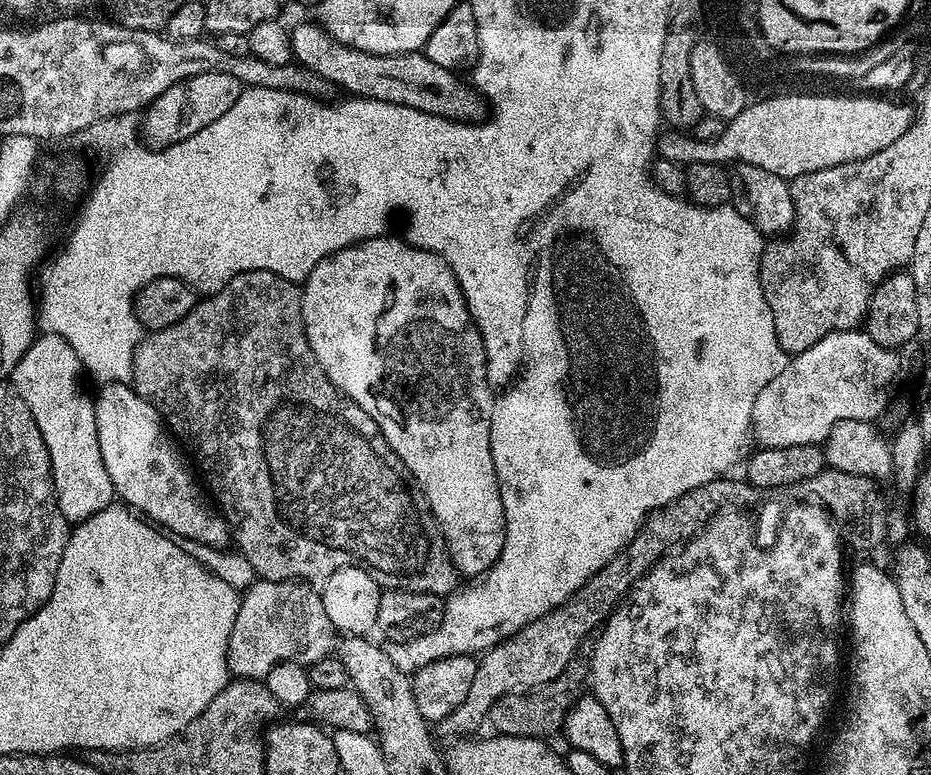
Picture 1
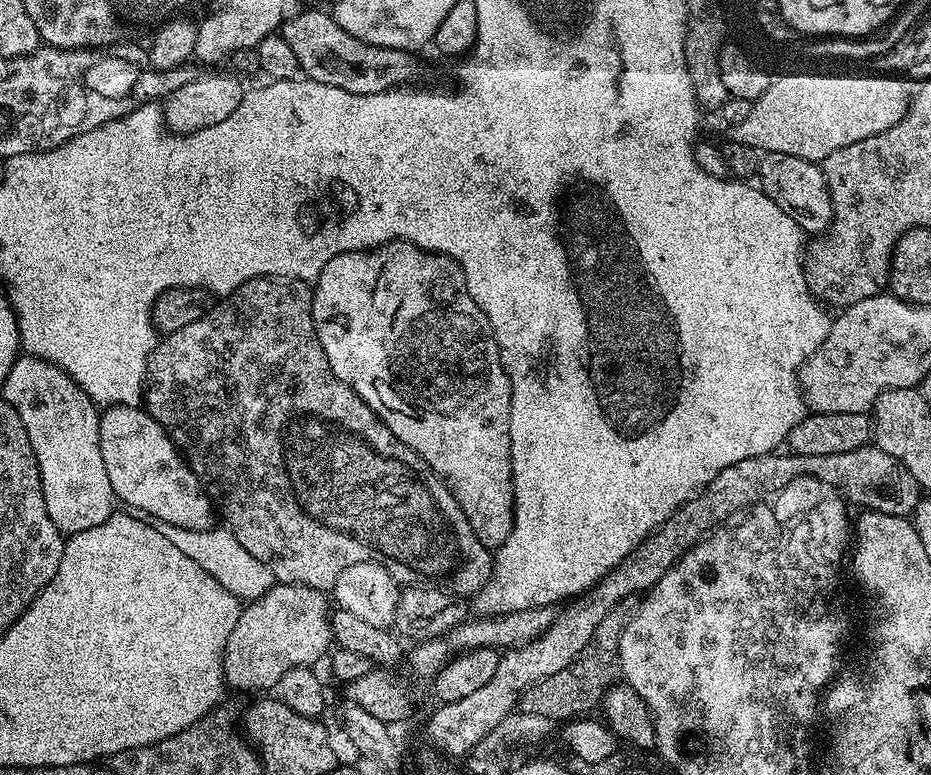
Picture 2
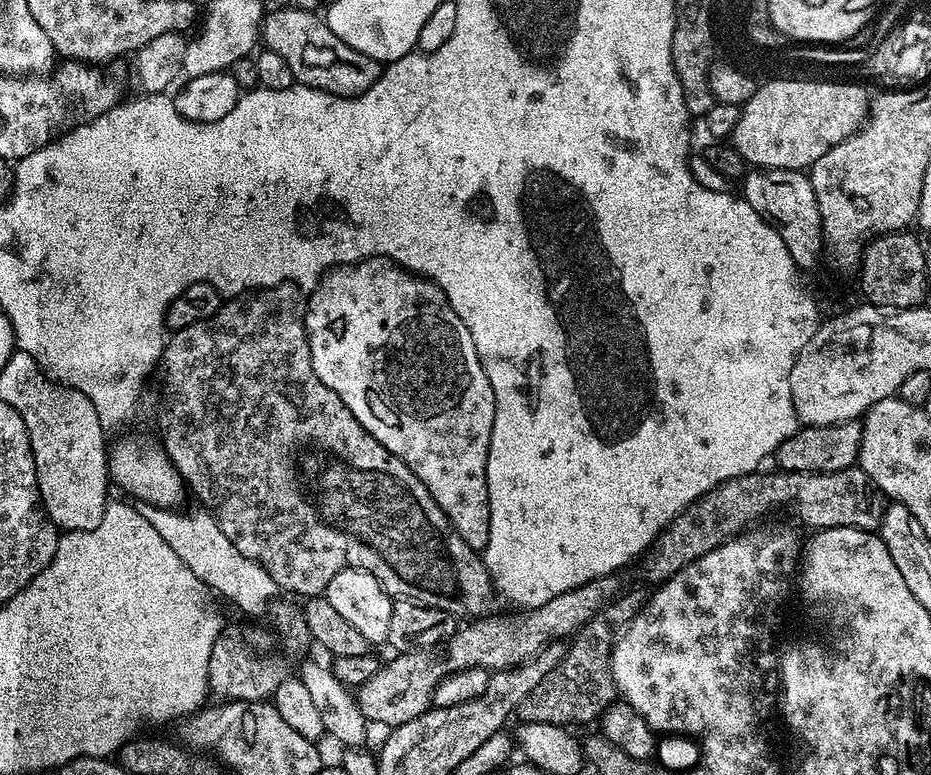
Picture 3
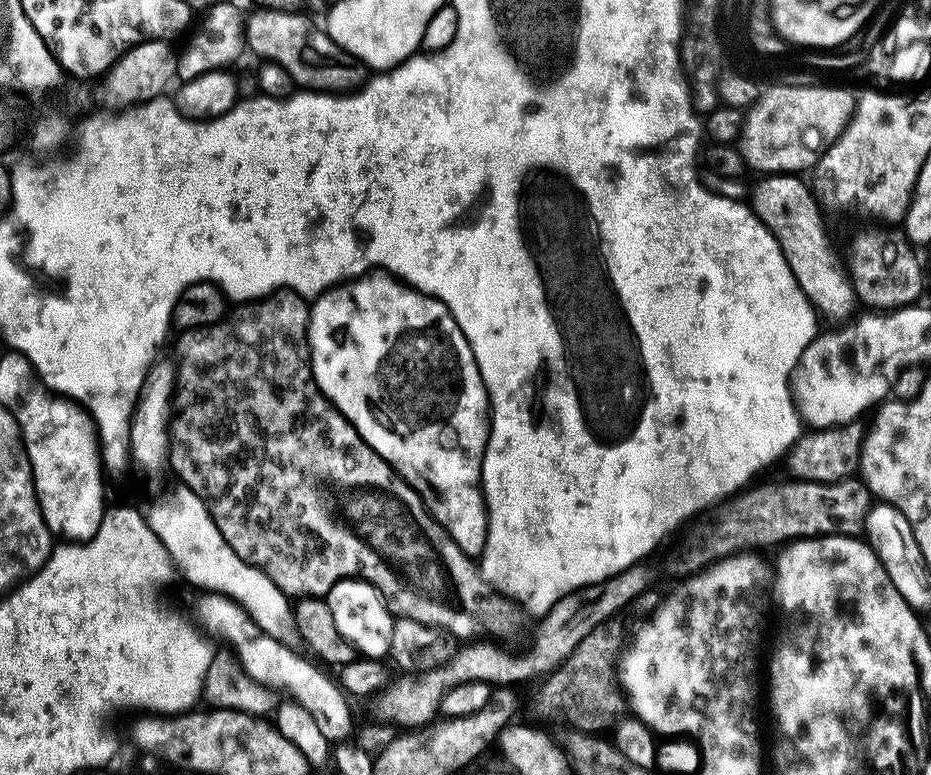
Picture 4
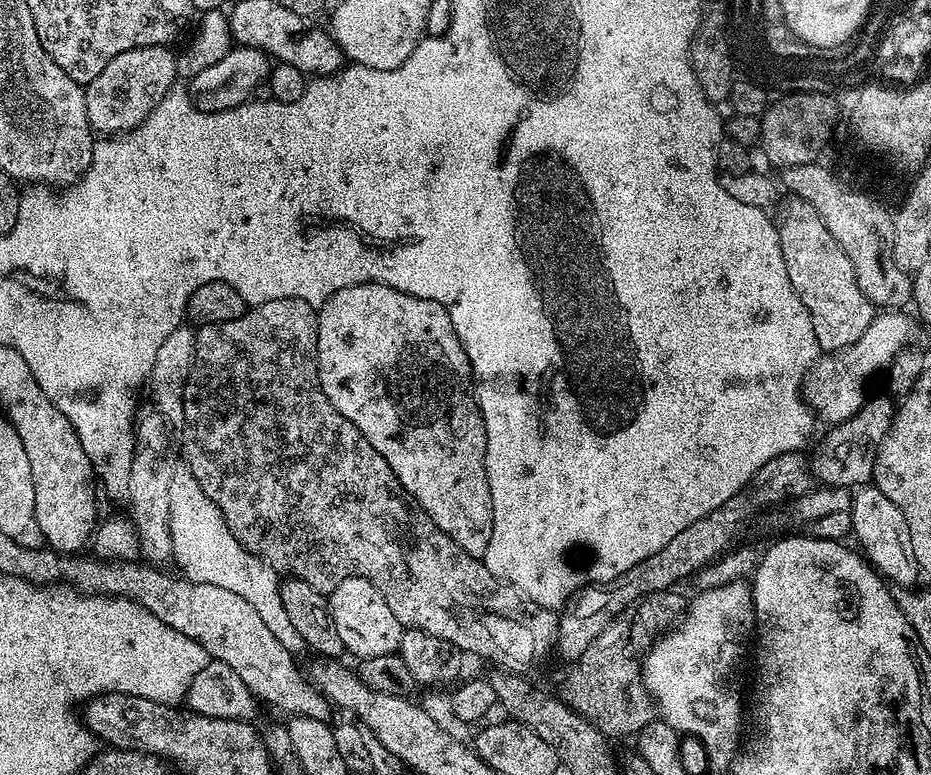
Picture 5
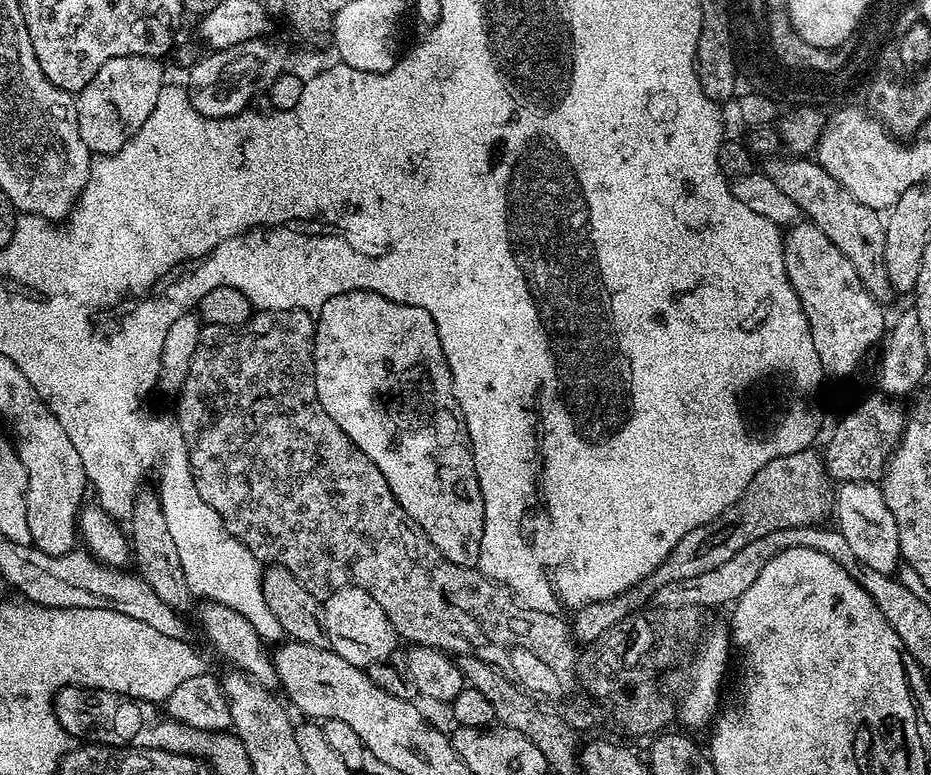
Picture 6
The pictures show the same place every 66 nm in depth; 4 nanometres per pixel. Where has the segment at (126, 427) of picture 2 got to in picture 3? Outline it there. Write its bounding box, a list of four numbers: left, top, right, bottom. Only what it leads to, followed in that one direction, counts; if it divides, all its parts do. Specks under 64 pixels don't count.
[108,436,186,510]

